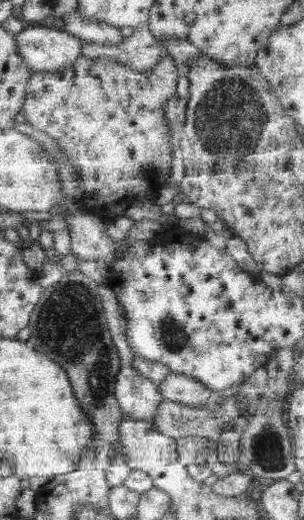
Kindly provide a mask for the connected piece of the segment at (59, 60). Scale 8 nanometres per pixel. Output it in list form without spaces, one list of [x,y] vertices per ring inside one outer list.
[[[25,27],[16,35],[19,52],[32,71],[58,71],[84,56],[84,43],[75,35],[55,28]]]

